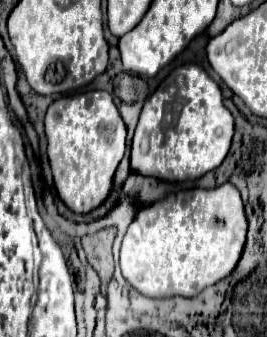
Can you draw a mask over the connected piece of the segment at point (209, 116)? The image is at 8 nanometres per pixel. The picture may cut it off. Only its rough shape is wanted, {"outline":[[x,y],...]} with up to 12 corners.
{"outline":[[197,66],[147,98],[131,170],[197,180],[229,152],[233,116]]}

